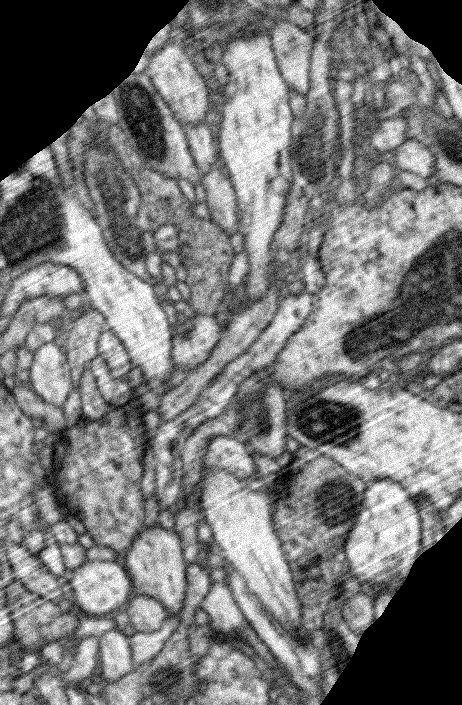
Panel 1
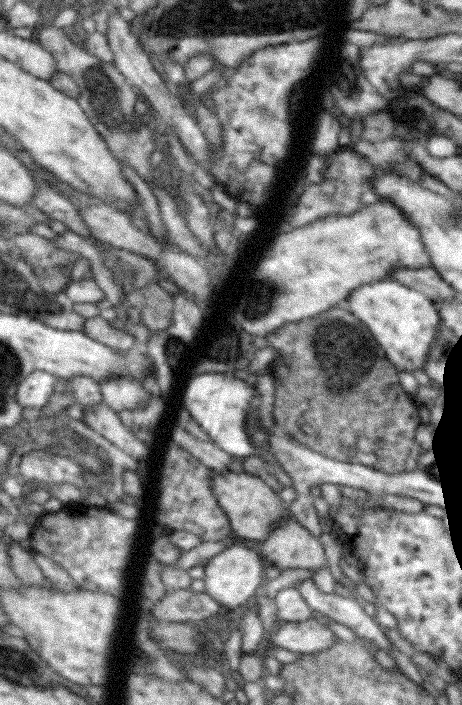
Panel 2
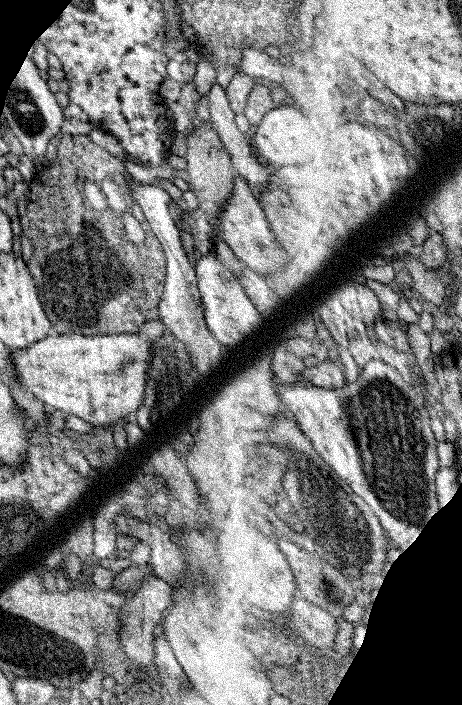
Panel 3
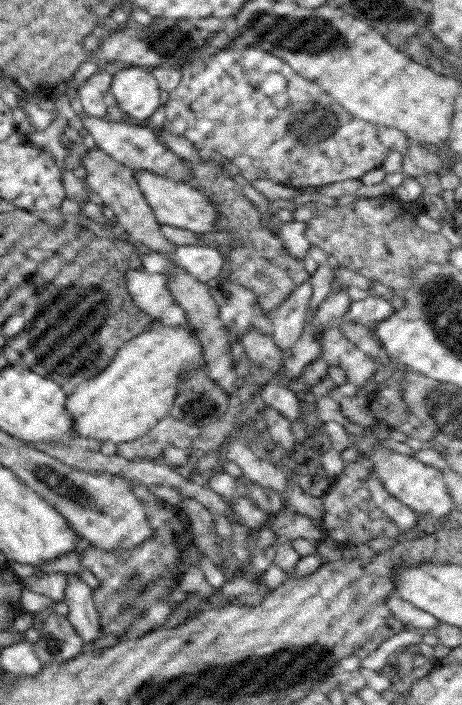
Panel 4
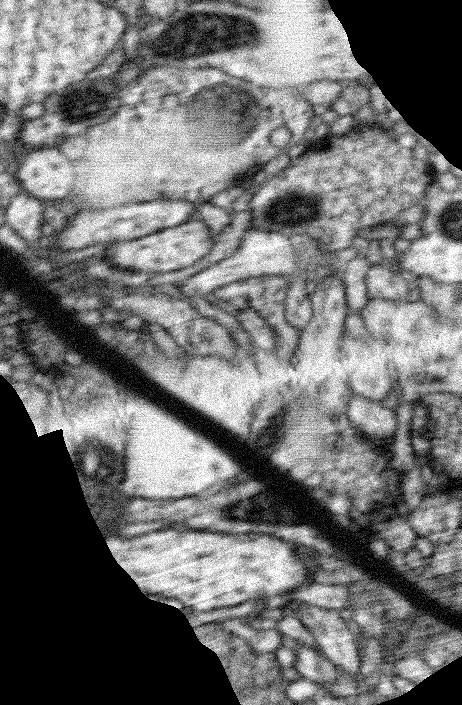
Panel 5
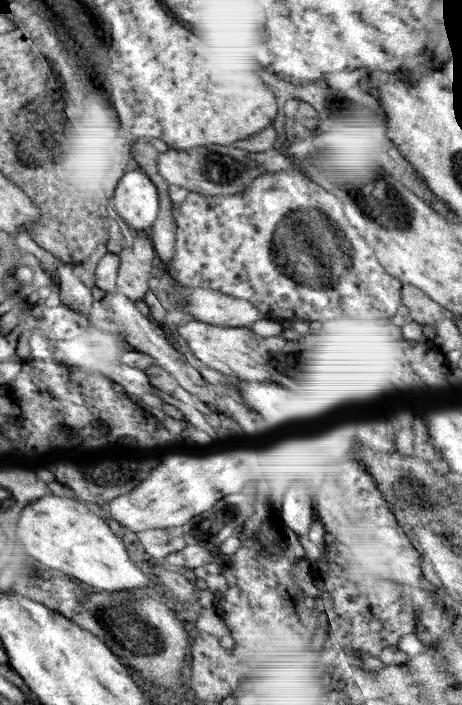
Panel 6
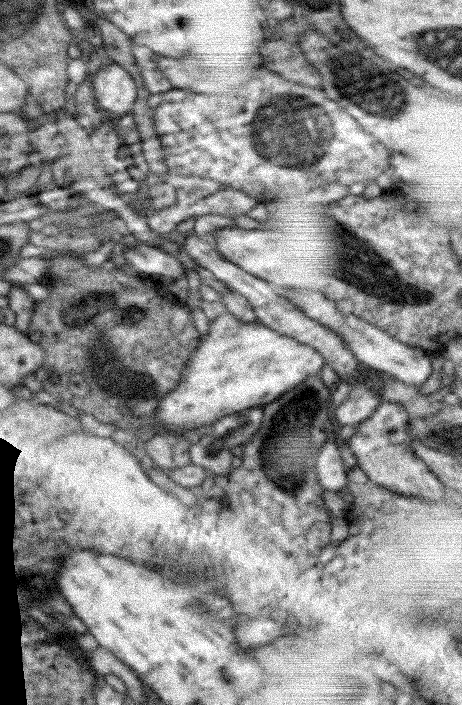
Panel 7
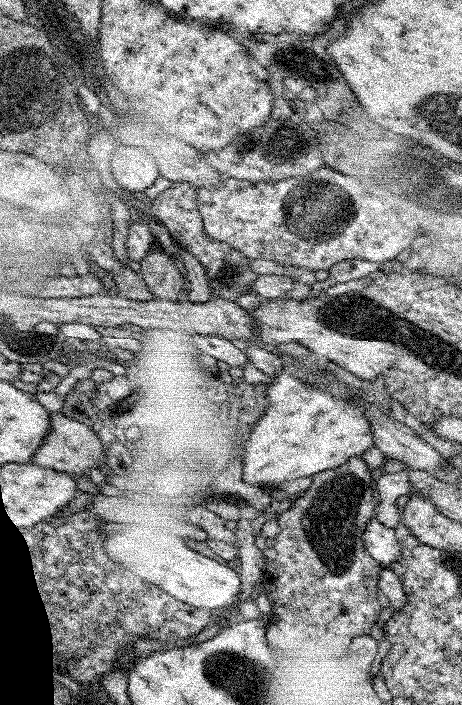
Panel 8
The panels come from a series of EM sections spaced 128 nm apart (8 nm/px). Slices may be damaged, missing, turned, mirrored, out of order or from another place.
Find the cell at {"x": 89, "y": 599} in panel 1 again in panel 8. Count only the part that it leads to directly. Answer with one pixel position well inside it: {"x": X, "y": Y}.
{"x": 134, "y": 169}

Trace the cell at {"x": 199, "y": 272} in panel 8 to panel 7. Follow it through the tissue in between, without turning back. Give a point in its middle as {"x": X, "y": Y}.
{"x": 118, "y": 48}

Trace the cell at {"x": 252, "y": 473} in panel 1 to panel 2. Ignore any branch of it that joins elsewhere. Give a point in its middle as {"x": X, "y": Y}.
{"x": 214, "y": 400}

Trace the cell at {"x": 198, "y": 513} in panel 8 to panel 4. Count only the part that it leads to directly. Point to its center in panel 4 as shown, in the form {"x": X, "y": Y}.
{"x": 169, "y": 432}

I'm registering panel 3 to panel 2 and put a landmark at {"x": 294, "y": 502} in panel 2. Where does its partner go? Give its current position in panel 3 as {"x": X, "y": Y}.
{"x": 189, "y": 181}

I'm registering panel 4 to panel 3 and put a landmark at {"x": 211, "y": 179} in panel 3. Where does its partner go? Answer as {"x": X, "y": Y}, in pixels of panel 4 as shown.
{"x": 107, "y": 174}

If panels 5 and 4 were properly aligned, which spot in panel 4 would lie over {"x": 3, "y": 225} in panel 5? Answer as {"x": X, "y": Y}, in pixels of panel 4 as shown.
{"x": 82, "y": 106}

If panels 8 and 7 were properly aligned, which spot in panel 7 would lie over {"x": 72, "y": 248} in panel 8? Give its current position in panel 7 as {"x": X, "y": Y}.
{"x": 77, "y": 175}

